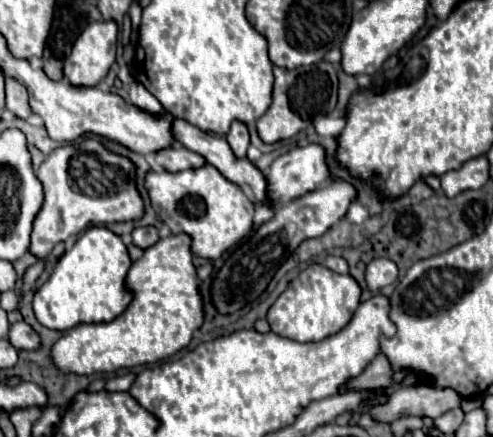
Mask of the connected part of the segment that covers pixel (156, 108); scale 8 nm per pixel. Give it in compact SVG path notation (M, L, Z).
M132 83L130 85L130 103L136 105L140 111L150 113L150 115L164 115L166 109L162 107L162 103L142 85L142 83Z

